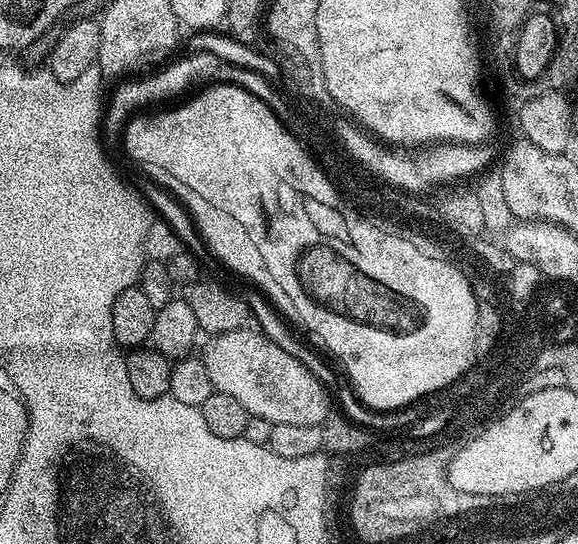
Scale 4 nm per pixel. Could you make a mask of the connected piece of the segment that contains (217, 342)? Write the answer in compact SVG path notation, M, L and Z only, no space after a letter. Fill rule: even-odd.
M243 328L215 334L207 341L210 343L206 346L204 361L208 368L208 376L212 376L214 389L228 392L228 396L236 396L236 400L240 400L240 404L244 404L246 411L255 418L263 418L269 422L279 422L280 424L322 426L328 413L327 391L314 379L312 372L308 372L308 368L304 368L304 364L300 364L300 360L296 360L288 352L284 352L284 348L277 346L271 338L266 337L257 329L254 329L255 331L250 329Z

